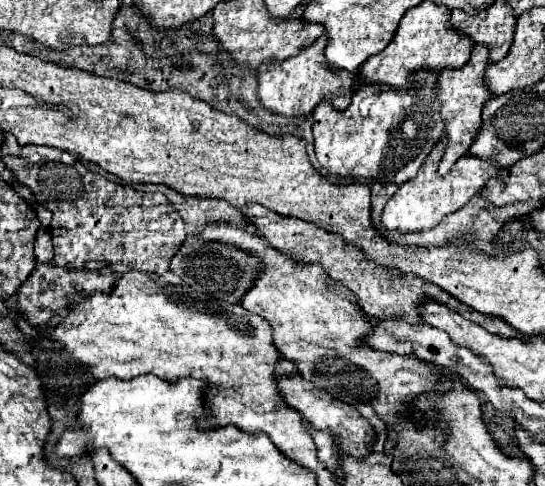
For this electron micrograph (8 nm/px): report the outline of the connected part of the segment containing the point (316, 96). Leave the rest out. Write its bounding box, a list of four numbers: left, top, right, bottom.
[258,34,354,116]

